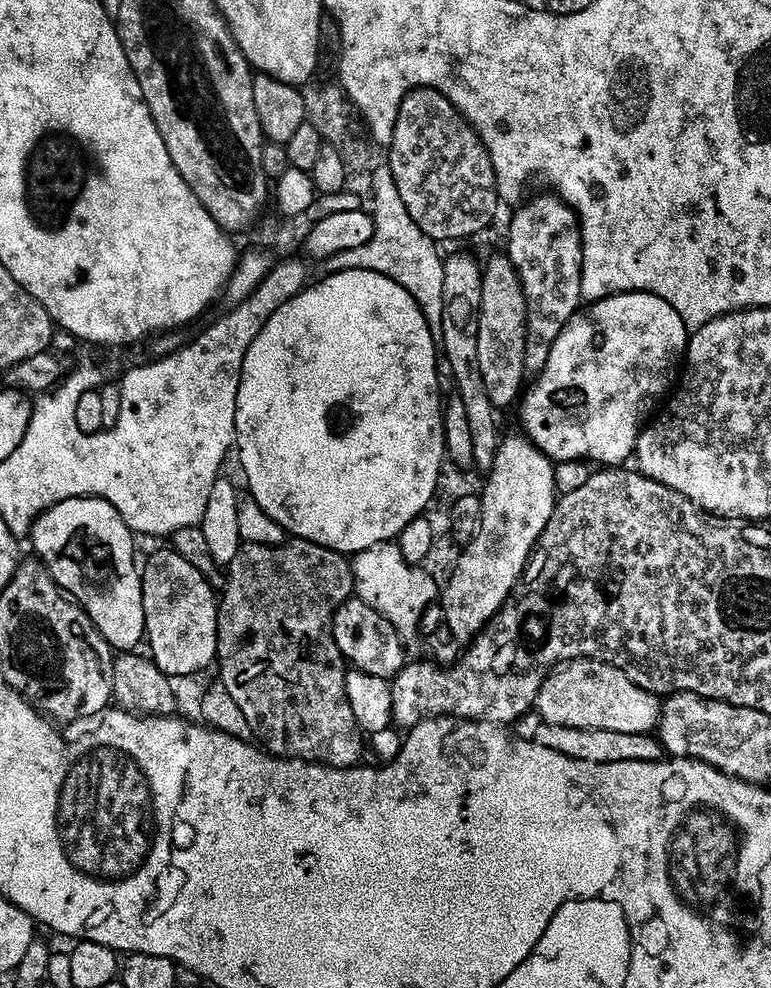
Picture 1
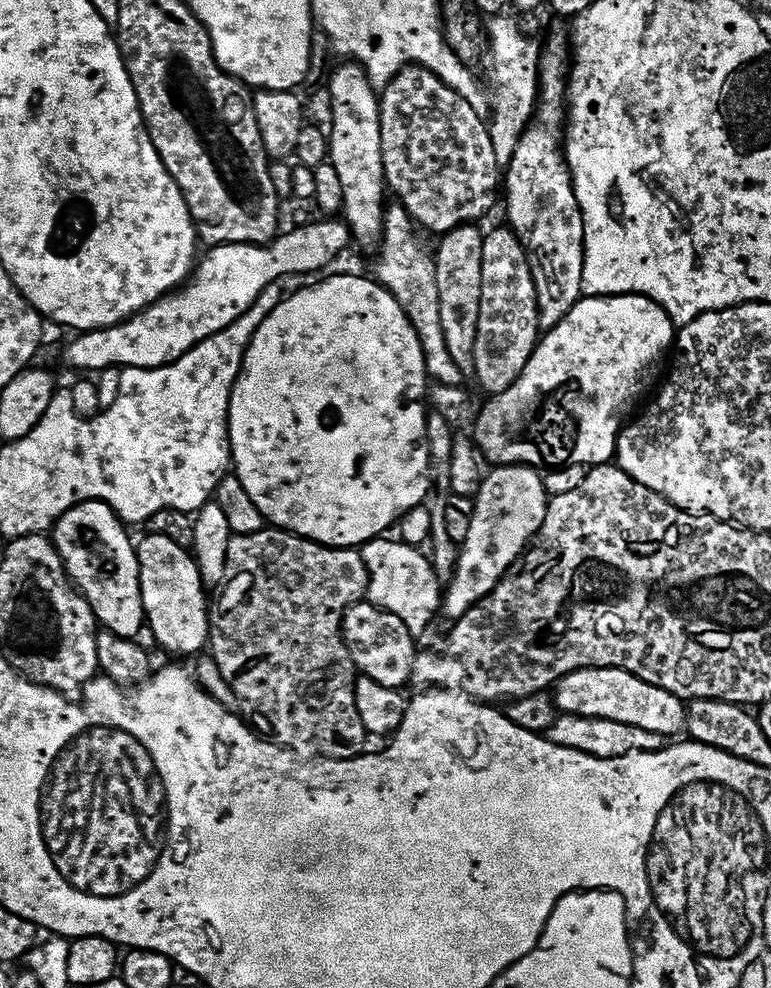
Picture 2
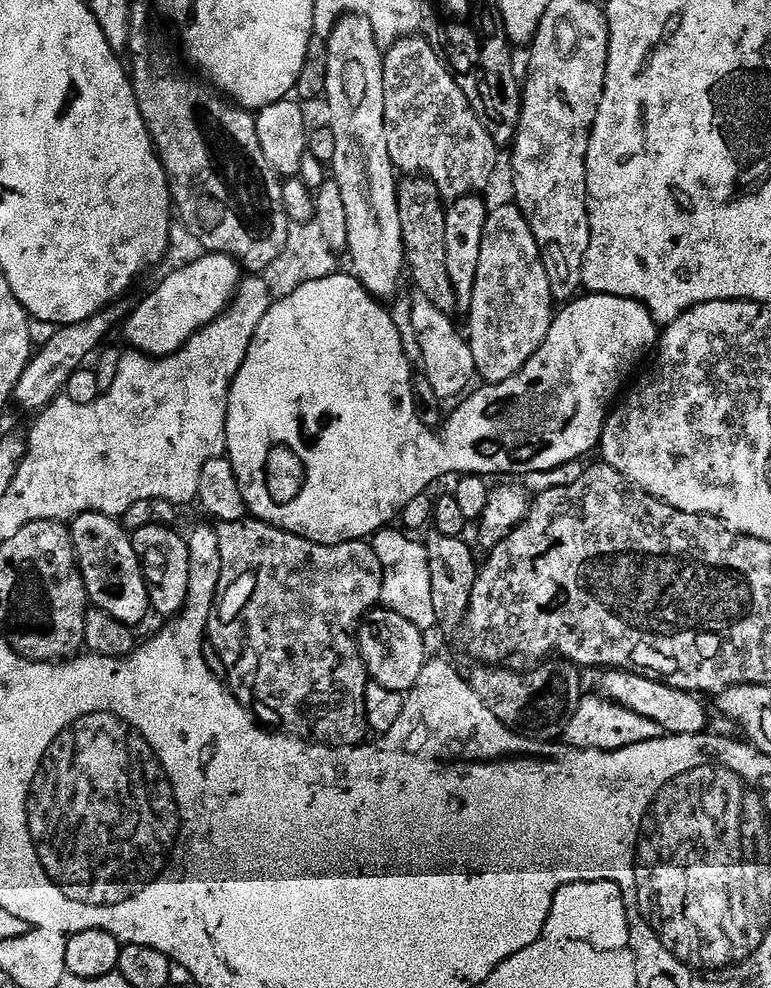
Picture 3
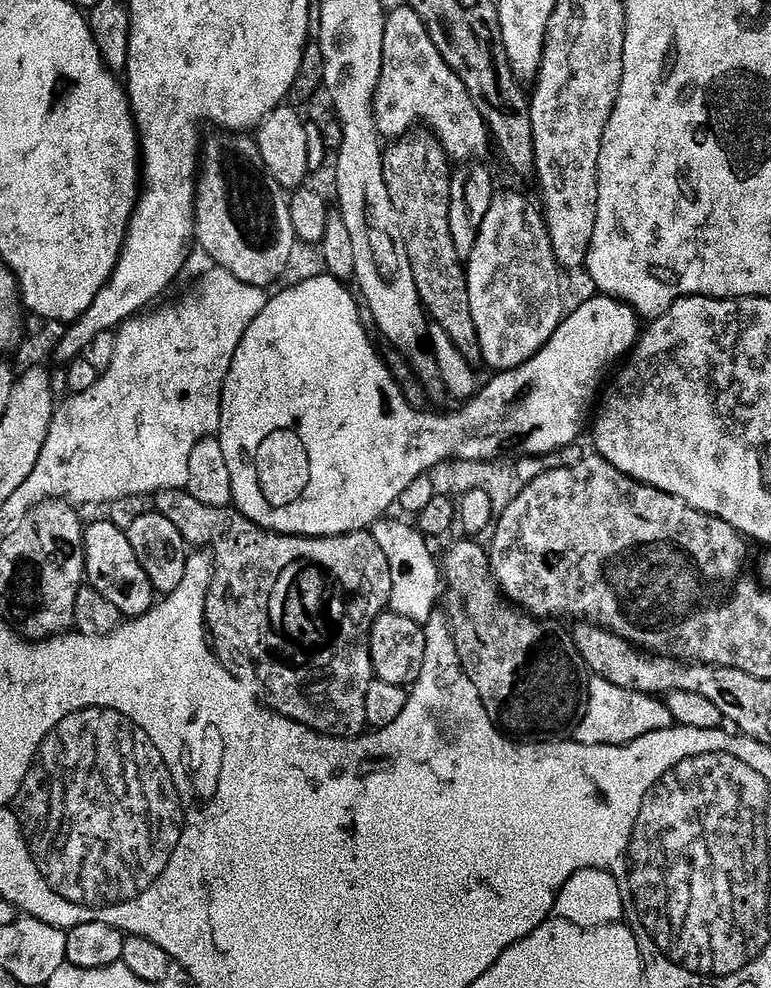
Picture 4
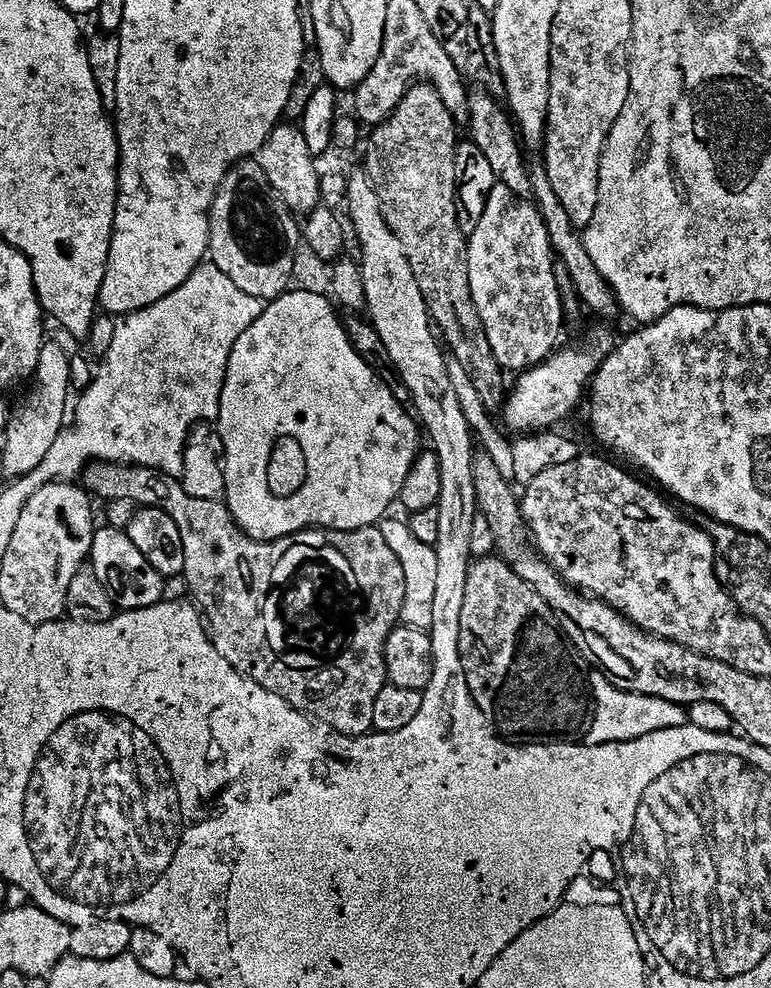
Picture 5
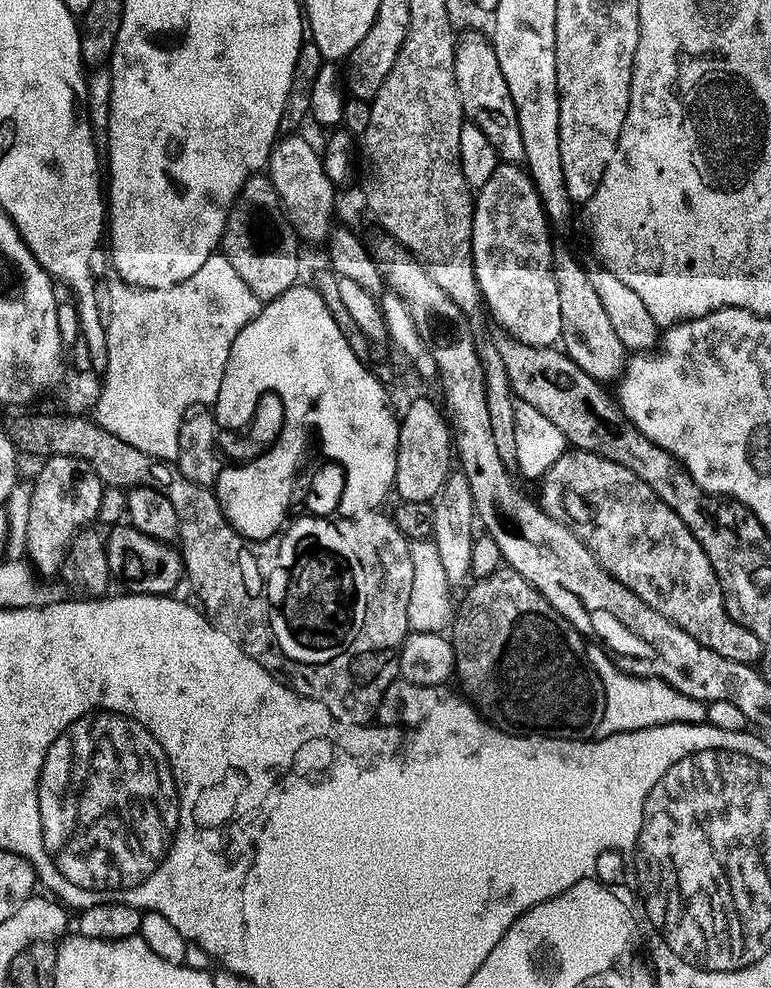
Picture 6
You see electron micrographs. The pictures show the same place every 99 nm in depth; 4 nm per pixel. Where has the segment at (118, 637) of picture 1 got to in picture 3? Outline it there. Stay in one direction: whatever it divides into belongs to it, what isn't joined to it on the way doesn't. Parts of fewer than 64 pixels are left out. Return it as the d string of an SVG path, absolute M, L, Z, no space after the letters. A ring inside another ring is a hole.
M87 512L71 521L70 531L72 545L76 548L76 562L80 573L84 575L84 589L88 592L88 599L95 607L106 610L118 622L129 626L137 626L150 616L148 603L148 583L144 581L144 572L140 569L140 559L132 545L131 535L119 528L117 521L111 516L104 516L101 512Z

